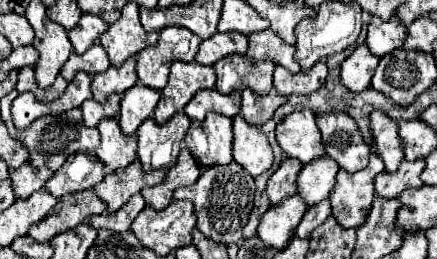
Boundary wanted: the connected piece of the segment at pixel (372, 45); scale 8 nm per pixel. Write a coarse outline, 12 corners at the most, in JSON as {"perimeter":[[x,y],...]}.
{"perimeter":[[369,18],[367,46],[385,56],[403,46],[407,28],[397,20]]}

